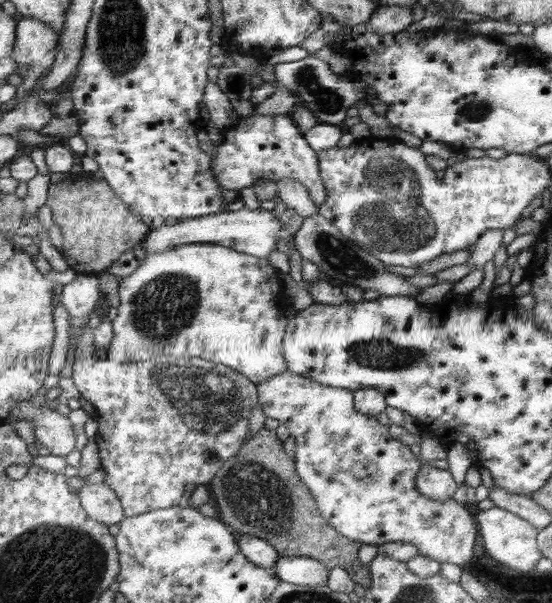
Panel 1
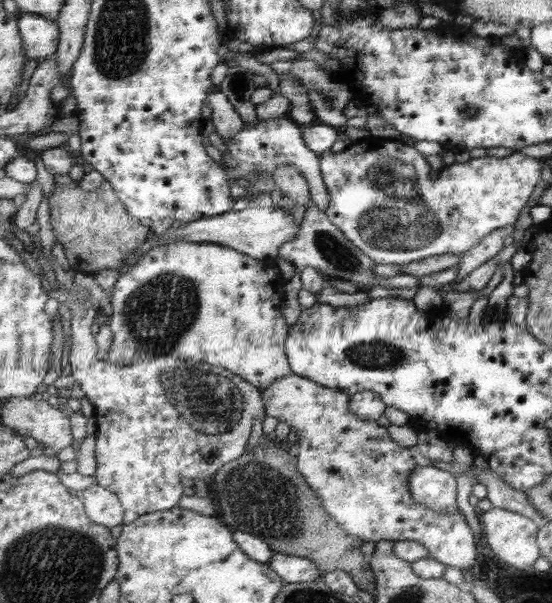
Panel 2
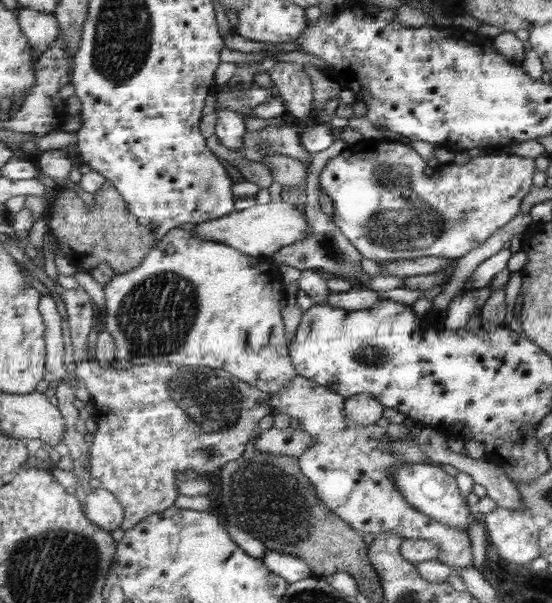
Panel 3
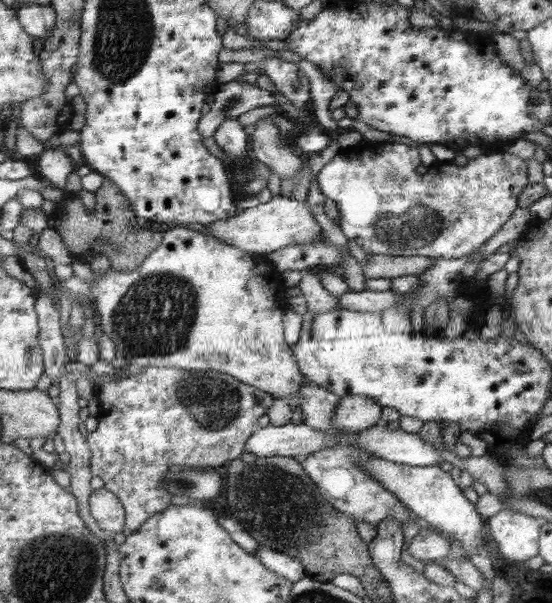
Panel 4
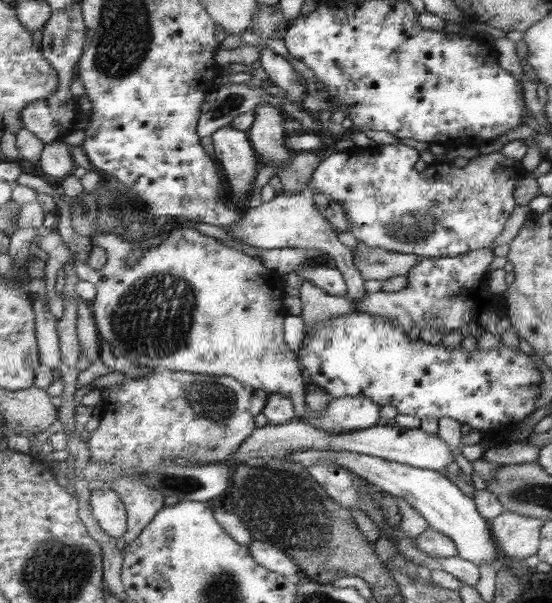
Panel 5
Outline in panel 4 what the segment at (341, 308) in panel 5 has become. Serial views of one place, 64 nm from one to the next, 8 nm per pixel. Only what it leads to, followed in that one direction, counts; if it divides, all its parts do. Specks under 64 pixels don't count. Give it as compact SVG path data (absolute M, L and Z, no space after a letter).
M315 270L304 271L298 283L301 295L306 302L306 310L313 313L323 313L337 307L337 298L327 293L319 283L319 277L315 275Z

